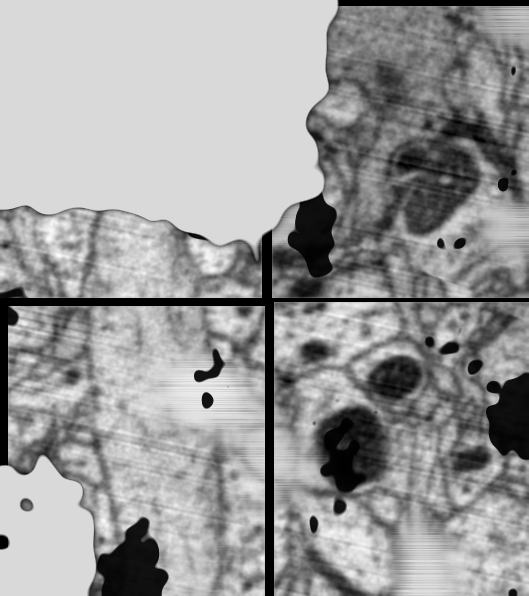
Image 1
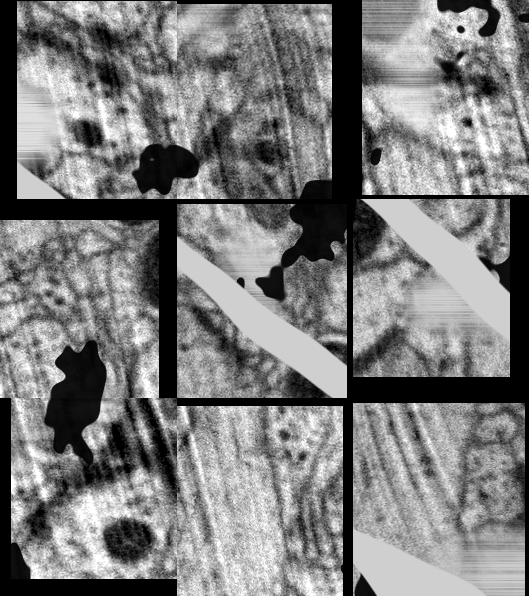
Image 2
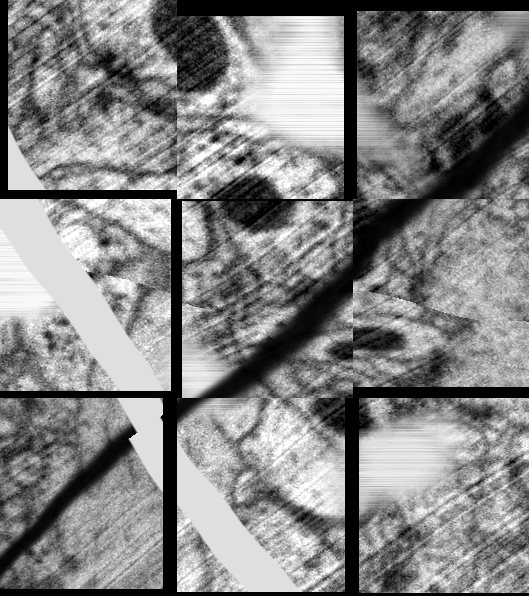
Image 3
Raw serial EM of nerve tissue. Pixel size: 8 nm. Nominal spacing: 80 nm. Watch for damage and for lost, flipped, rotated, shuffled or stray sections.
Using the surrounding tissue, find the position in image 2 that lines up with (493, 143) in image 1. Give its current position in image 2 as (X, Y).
(188, 139)

